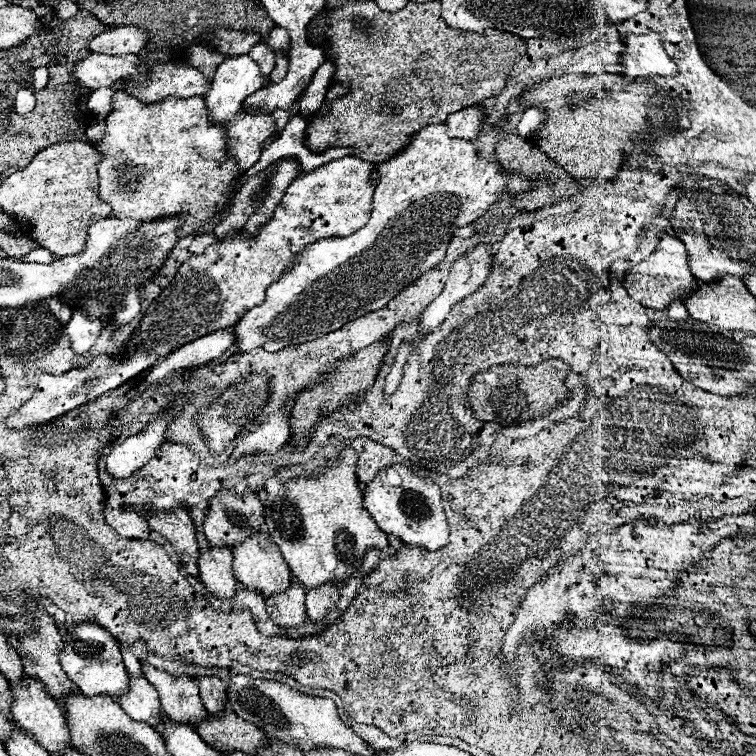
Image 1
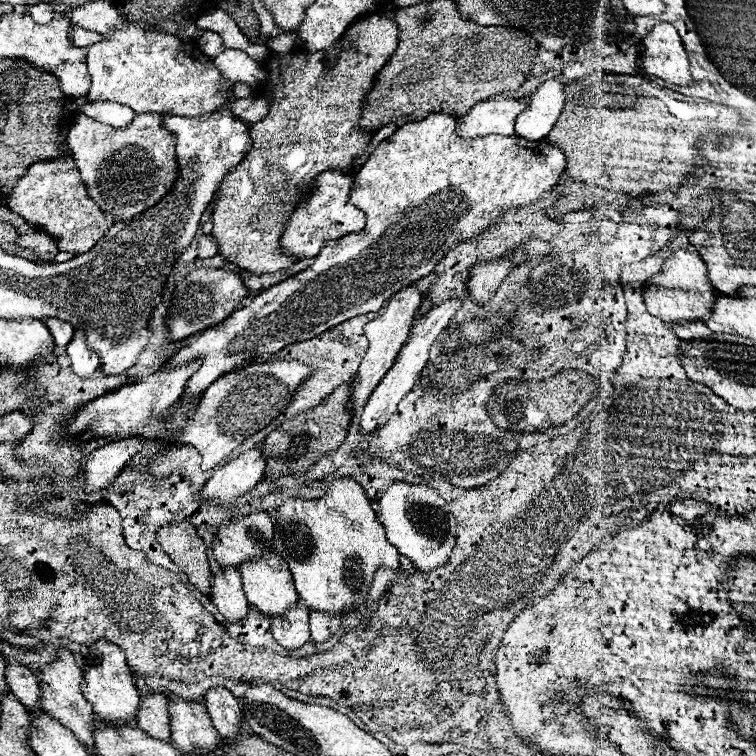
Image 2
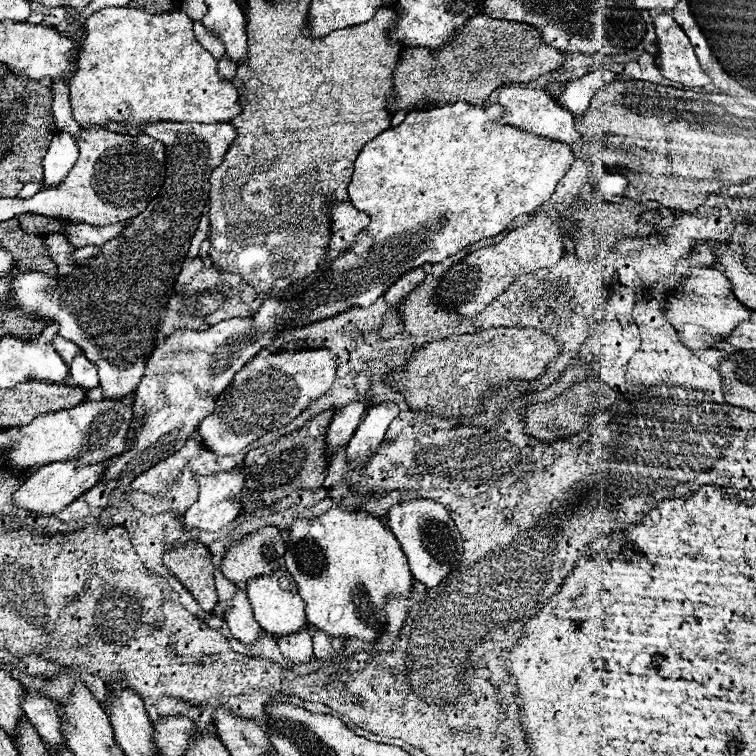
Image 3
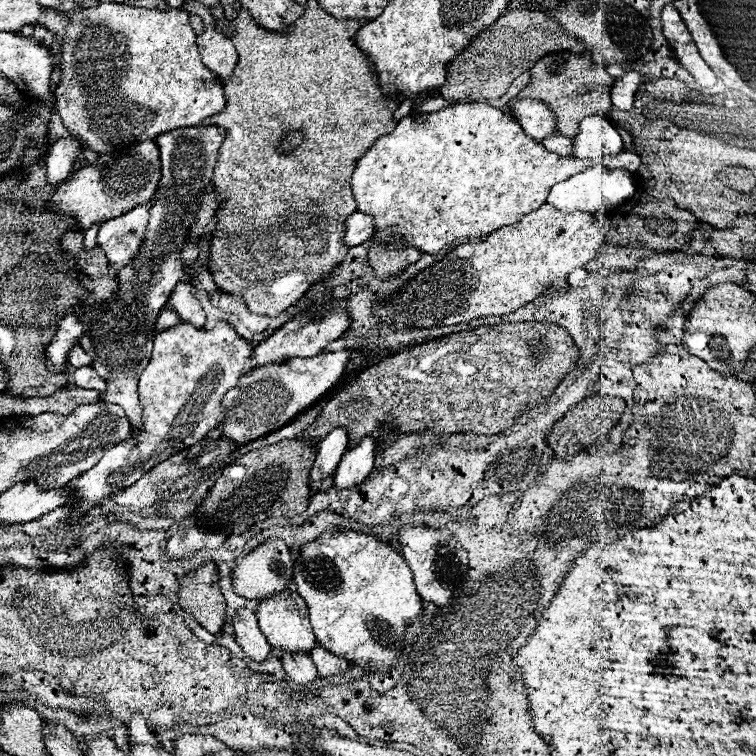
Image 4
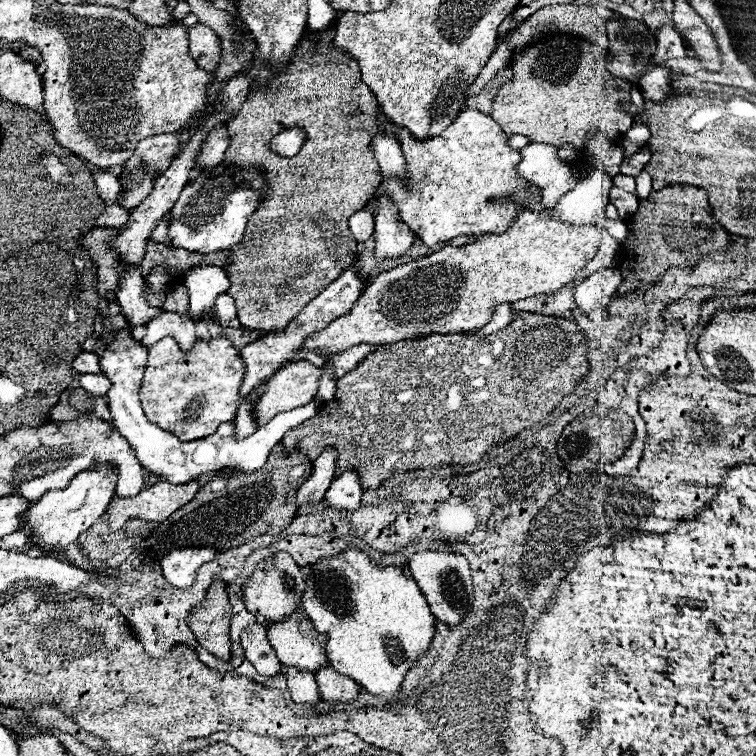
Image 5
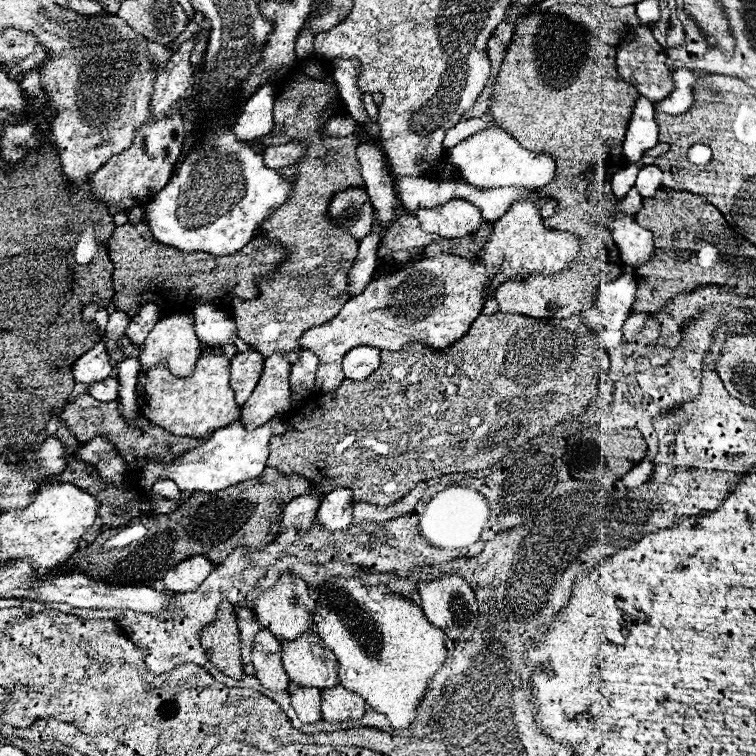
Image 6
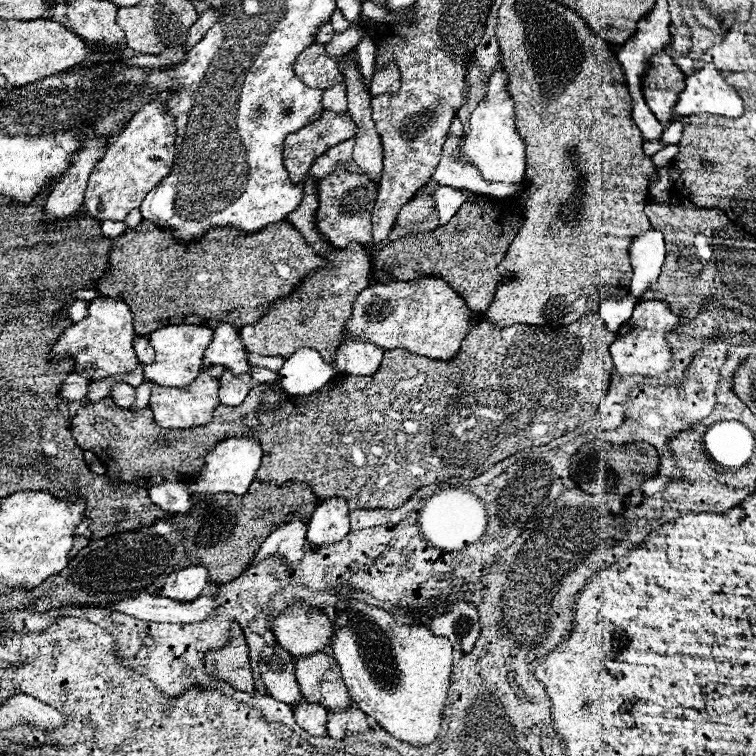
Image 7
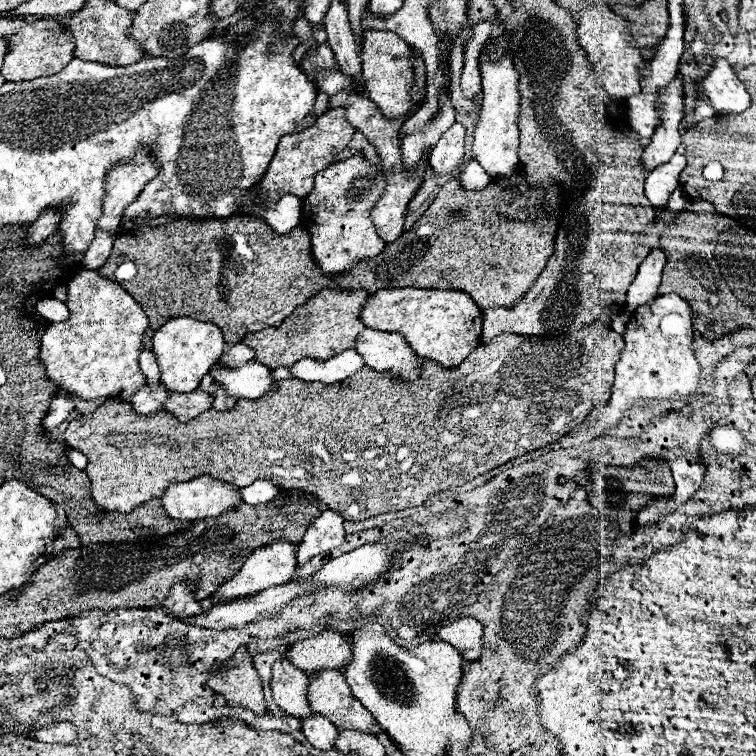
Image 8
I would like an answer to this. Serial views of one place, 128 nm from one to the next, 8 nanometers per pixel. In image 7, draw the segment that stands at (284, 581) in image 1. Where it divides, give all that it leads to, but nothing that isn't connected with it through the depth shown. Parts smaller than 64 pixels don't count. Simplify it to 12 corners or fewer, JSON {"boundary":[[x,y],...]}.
{"boundary":[[334,656],[294,660],[304,700],[348,708],[350,698]]}

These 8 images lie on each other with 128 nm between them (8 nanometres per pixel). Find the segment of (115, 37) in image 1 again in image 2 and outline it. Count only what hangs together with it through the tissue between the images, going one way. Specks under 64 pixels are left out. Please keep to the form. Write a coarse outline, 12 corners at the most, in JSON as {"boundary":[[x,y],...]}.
{"boundary":[[74,26],[74,44],[90,48],[104,34]]}

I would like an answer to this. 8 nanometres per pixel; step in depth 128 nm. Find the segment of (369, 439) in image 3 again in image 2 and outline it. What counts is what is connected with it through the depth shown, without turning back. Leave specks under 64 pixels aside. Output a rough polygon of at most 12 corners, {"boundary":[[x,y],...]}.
{"boundary":[[460,298],[420,314],[392,368],[370,396],[360,430],[372,432],[396,410],[428,362],[436,336]]}

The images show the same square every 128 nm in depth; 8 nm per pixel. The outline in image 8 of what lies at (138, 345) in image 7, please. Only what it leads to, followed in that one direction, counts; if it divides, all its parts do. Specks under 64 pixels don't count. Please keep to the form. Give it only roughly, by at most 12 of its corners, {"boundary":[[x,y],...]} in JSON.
{"boundary":[[140,350],[140,370],[148,382],[160,382],[152,350]]}

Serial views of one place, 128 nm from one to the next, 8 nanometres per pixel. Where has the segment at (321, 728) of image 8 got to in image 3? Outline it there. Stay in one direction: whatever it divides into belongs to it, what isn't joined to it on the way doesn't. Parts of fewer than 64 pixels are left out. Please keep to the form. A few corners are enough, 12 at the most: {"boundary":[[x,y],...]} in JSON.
{"boundary":[[308,628],[278,638],[282,656],[290,662],[308,662],[312,636]]}

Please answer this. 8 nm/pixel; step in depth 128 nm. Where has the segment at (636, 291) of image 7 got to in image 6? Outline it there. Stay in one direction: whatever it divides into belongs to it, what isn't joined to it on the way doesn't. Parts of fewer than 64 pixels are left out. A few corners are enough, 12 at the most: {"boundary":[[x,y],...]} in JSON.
{"boundary":[[597,216],[634,270],[650,260],[652,232],[629,217]]}

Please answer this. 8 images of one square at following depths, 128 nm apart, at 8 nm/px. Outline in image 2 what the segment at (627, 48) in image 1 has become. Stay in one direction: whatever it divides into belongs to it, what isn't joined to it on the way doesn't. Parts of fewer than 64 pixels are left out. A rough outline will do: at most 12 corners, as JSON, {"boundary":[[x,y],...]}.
{"boundary":[[672,24],[642,38],[640,70],[692,86],[688,54]]}

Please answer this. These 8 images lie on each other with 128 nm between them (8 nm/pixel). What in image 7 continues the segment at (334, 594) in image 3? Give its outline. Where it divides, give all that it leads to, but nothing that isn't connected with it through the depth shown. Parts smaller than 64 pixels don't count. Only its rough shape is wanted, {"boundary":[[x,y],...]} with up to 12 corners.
{"boundary":[[348,598],[332,654],[394,738],[436,740],[452,646]]}

